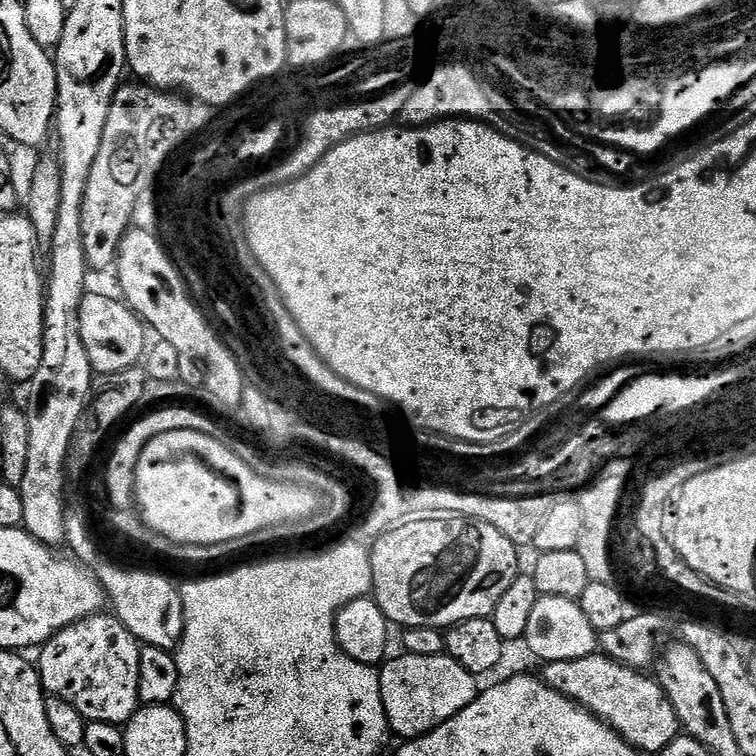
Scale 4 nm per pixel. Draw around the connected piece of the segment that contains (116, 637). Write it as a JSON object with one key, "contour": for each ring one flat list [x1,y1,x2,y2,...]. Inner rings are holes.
{"contour":[[104,615,87,616,84,620,74,622,42,645,39,649,40,660,38,659,40,683,48,696,57,696,70,702,70,706,74,706,74,710,78,710,85,721,97,720,123,726,137,708,141,707,138,694,138,658,142,645,132,637,130,630,126,630,126,626,122,626,116,615]]}

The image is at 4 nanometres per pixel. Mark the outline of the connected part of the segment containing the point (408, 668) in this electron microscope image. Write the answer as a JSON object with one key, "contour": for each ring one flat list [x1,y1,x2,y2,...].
{"contour":[[447,654,434,658,393,655,379,669,382,706,386,710,389,729,400,738,415,738,433,732,442,722,454,718,478,695,477,677,472,676]]}

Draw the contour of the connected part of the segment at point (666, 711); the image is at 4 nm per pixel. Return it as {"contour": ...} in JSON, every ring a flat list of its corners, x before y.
{"contour":[[603,654,566,662,547,662,543,668,544,683,597,716,637,753,659,754,663,748,670,746,670,742,674,742,676,736,681,735,680,720,674,714,674,706,670,706,668,695,651,675,643,671,627,668,625,664]]}

